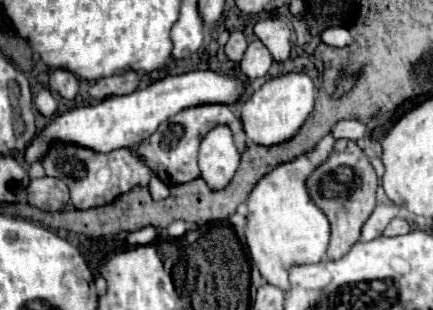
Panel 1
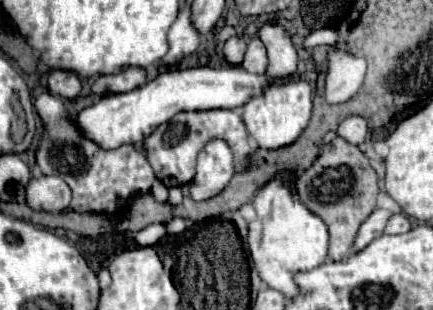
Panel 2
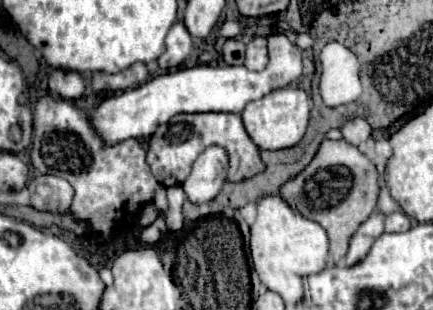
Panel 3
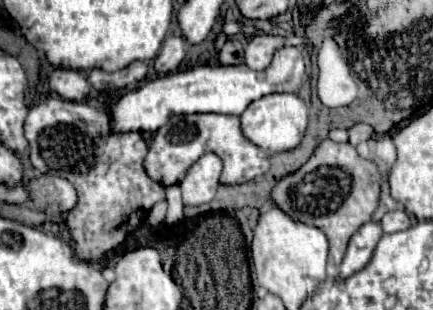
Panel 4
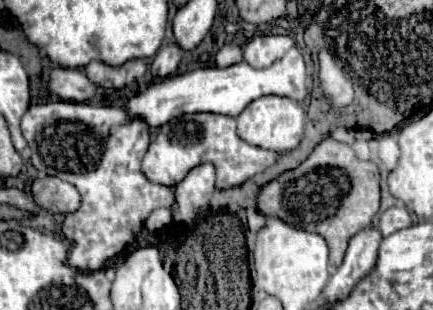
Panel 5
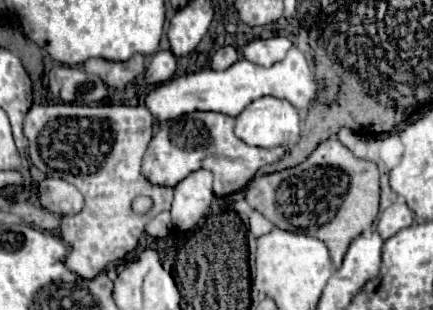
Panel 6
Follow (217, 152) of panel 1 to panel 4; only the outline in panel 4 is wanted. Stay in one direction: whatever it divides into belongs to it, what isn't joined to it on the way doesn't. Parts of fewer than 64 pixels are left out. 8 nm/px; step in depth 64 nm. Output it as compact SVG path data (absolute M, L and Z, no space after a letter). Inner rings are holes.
M206 152L198 162L188 170L186 178L180 182L182 200L186 206L200 206L214 198L220 186L222 160L214 152Z

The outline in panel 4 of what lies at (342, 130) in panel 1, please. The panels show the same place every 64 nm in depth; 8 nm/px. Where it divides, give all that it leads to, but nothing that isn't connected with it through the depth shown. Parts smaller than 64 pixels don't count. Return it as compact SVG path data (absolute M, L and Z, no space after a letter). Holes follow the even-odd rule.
M354 124L348 128L348 142L352 146L358 146L360 142L366 142L370 136L374 134L372 126L366 126L366 124ZM370 132L370 134L368 134Z

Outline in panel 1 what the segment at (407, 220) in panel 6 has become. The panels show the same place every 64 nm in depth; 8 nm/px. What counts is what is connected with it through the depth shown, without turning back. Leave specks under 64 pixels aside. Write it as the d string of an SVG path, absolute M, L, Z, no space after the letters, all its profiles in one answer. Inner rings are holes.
M394 218L386 230L384 230L384 236L402 236L402 234L408 234L410 232L410 226L406 220L400 220L400 218Z

